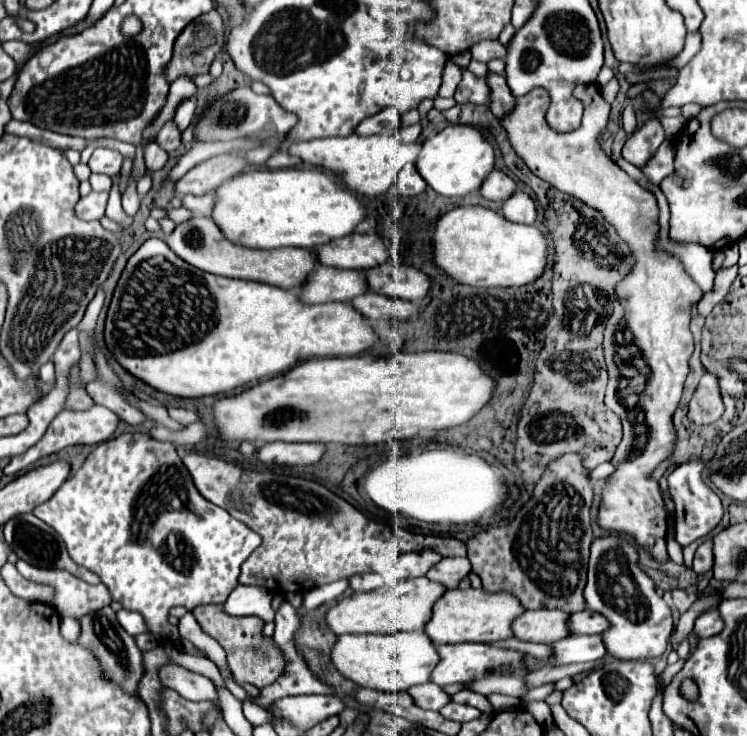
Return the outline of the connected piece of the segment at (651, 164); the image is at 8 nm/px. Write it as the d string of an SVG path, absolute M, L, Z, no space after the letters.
M666 139L658 151L656 151L656 157L652 157L644 167L640 167L640 171L644 173L644 177L652 183L652 185L660 185L660 181L670 175L674 171L674 145L670 139Z

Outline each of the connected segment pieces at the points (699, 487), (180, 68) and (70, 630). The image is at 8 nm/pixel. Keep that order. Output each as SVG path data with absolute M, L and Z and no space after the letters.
M690 461L680 465L676 471L668 475L668 485L676 503L676 541L680 545L690 545L692 541L706 537L722 519L724 509L718 495L702 481L702 461Z
M196 19L178 35L173 48L172 61L166 65L166 79L168 83L176 81L178 77L188 77L194 79L200 73L208 73L210 65L214 59L222 55L224 49L224 23L220 25L210 25L208 21Z
M62 619L60 621L60 631L62 631L64 639L76 641L78 639L78 633L80 633L80 625L78 625L76 619Z

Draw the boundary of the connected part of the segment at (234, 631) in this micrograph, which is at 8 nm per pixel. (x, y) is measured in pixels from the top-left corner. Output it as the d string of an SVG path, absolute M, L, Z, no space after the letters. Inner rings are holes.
M200 605L200 607L194 609L194 617L198 619L198 623L204 629L204 633L214 637L224 647L224 651L228 655L230 669L236 675L236 681L252 683L258 689L262 689L262 687L274 683L282 675L282 671L286 667L286 659L282 657L282 653L276 647L276 643L270 637L262 635L264 621L260 617L232 617L232 615L226 615L220 605ZM250 647L264 649L264 653L266 653L264 661L258 661L258 657L250 651Z

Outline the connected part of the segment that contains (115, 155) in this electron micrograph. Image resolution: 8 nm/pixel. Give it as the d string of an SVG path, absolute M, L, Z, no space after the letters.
M96 149L88 161L92 173L116 175L122 167L122 155L112 149Z

